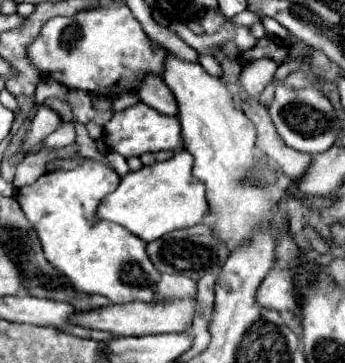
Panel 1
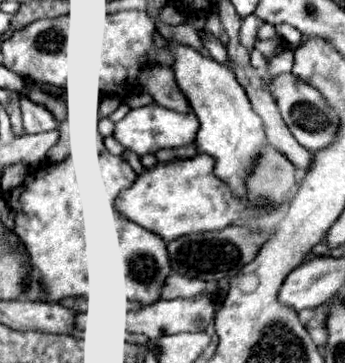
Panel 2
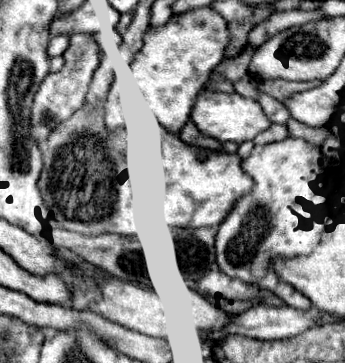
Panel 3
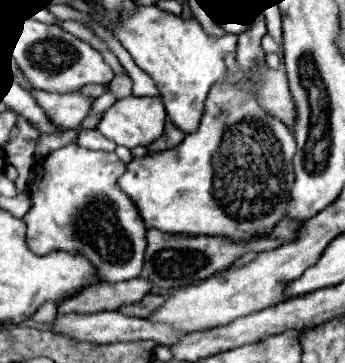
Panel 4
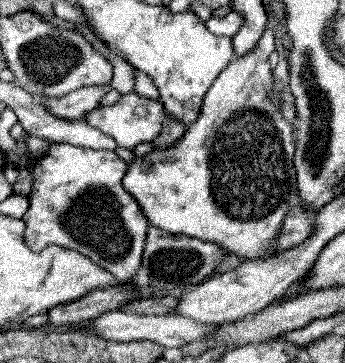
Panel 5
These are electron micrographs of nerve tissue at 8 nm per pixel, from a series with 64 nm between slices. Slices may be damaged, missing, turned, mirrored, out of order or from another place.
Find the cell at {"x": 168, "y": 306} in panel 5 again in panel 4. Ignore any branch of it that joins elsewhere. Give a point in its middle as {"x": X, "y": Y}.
{"x": 144, "y": 309}

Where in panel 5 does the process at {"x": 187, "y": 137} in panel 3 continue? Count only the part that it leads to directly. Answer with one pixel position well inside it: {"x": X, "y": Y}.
{"x": 173, "y": 128}

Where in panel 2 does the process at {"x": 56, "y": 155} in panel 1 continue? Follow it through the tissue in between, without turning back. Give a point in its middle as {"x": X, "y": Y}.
{"x": 13, "y": 177}

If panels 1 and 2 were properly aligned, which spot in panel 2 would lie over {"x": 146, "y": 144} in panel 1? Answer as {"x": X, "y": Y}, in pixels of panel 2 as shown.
{"x": 162, "y": 144}

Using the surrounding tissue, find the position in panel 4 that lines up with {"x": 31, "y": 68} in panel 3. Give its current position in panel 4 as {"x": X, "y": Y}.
{"x": 298, "y": 63}

